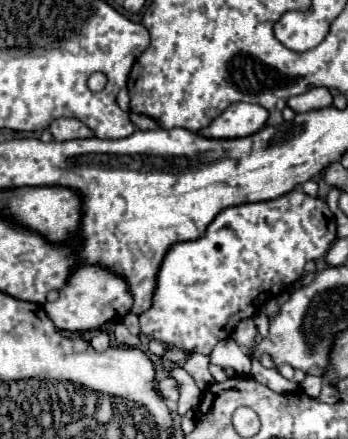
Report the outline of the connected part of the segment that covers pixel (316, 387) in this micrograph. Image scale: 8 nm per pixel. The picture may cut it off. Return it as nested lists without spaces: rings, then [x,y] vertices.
[[[307,375],[306,378],[300,383],[299,387],[302,392],[311,398],[317,398],[323,386],[323,378],[313,375]]]

